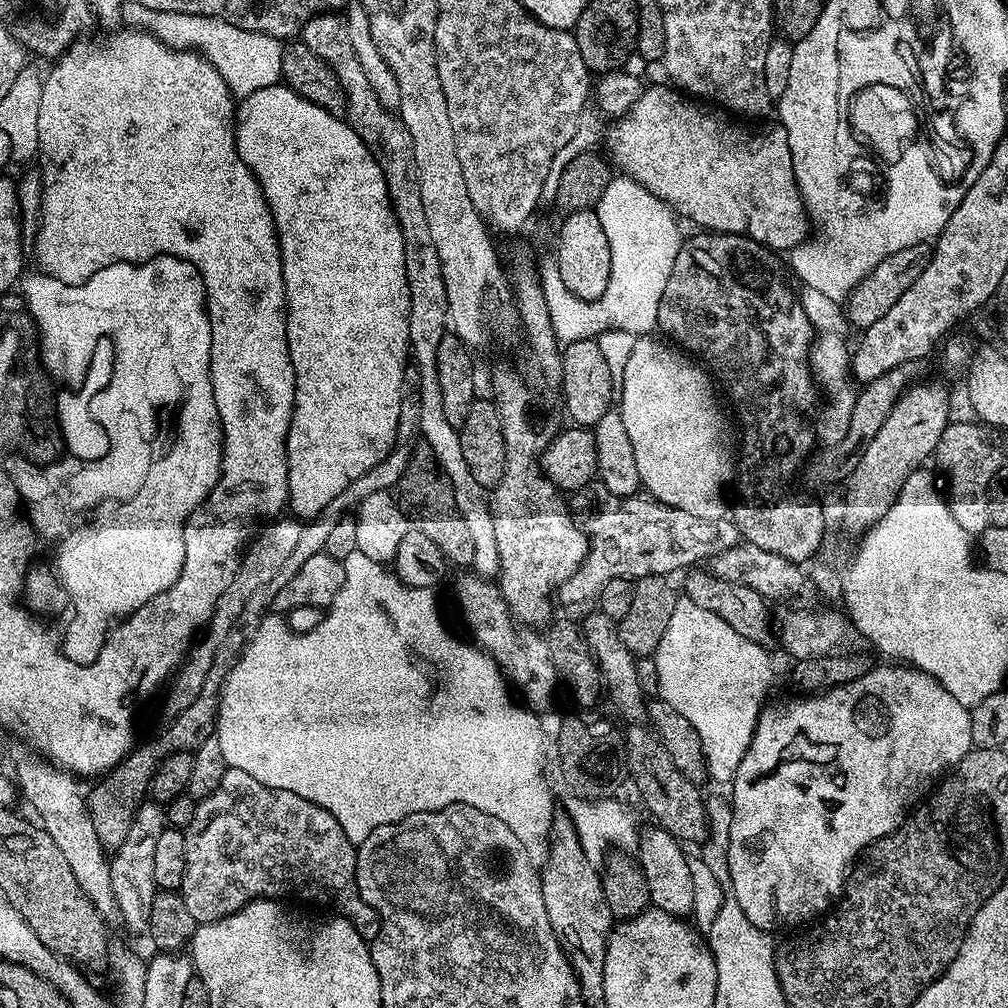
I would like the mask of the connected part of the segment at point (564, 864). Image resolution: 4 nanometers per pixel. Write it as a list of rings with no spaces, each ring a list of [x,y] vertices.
[[[553,815],[552,831],[548,833],[548,855],[544,866],[545,868],[542,868],[539,873],[540,889],[542,890],[542,902],[546,902],[546,918],[550,920],[552,933],[556,936],[560,949],[567,956],[568,964],[571,966],[577,982],[580,983],[583,999],[588,1002],[591,1002],[591,1000],[603,1001],[604,954],[606,952],[608,933],[614,927],[614,917],[604,897],[601,873],[598,871],[597,865],[589,862],[586,858],[576,833],[576,827],[573,826],[571,819],[567,815]]]

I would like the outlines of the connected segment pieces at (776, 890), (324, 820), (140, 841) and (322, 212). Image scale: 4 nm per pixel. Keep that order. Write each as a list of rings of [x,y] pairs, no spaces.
[[[872,666],[868,673],[862,674],[849,684],[805,695],[805,700],[792,700],[780,709],[765,707],[760,714],[750,746],[730,782],[732,817],[728,839],[728,884],[730,895],[736,899],[738,906],[742,906],[742,914],[746,914],[746,918],[750,918],[754,926],[766,933],[775,933],[775,928],[792,928],[795,924],[807,925],[823,917],[833,907],[837,897],[843,893],[846,873],[857,863],[858,857],[868,845],[898,830],[906,819],[906,813],[921,799],[919,796],[924,783],[943,777],[974,747],[970,734],[971,711],[964,708],[962,702],[958,702],[958,698],[954,698],[954,694],[950,694],[950,690],[946,690],[944,685],[939,684],[930,674],[911,666],[896,667],[900,668]]]
[[[227,767],[221,785],[212,796],[196,805],[197,817],[213,812],[216,817],[203,828],[200,822],[184,832],[186,838],[186,874],[178,889],[186,910],[197,925],[218,922],[245,908],[252,900],[280,900],[297,896],[316,904],[329,904],[336,914],[369,911],[356,888],[356,848],[346,838],[342,826],[324,808],[298,798],[290,790],[268,788],[258,778],[250,778],[246,770]]]
[[[155,802],[141,803],[130,822],[130,830],[126,830],[126,838],[122,838],[122,846],[118,846],[110,856],[110,879],[119,912],[119,923],[125,924],[132,932],[144,934],[148,931],[150,905],[158,891],[154,882],[154,850],[158,834],[162,834],[165,826],[166,812],[161,805]]]
[[[283,82],[254,90],[254,94],[243,97],[236,104],[236,149],[242,162],[246,162],[262,186],[262,194],[276,223],[276,236],[280,239],[284,306],[288,313],[286,338],[290,362],[296,375],[296,397],[288,431],[288,504],[297,512],[293,512],[297,517],[315,518],[325,512],[355,480],[365,479],[374,466],[388,459],[395,449],[392,447],[396,444],[396,431],[402,428],[400,399],[404,396],[404,367],[410,364],[410,286],[406,278],[406,250],[402,242],[402,230],[388,197],[382,166],[378,166],[374,154],[370,154],[347,119],[322,110],[322,106],[314,106],[314,102],[302,98]]]

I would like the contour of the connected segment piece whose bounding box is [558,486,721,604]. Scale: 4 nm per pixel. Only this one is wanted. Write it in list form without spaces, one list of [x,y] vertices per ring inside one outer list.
[[[589,486],[571,497],[570,508],[588,536],[588,557],[560,587],[559,603],[560,600],[564,604],[595,601],[600,591],[615,580],[635,582],[641,576],[669,574],[675,568],[691,569],[695,560],[711,561],[721,547],[715,523],[694,518],[694,514],[686,510],[678,510],[640,494],[621,498],[609,488]]]

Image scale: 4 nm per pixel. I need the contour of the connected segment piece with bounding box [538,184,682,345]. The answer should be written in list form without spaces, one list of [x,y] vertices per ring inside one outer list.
[[[632,184],[630,190],[633,198],[644,207],[641,212],[600,212],[602,230],[606,230],[606,242],[610,246],[610,280],[606,282],[602,298],[579,300],[572,296],[570,290],[566,290],[555,263],[548,262],[544,269],[539,269],[552,329],[561,345],[603,337],[603,332],[611,328],[633,332],[636,338],[656,328],[658,302],[662,302],[666,278],[670,278],[674,258],[678,258],[682,235],[673,209],[664,201],[650,194],[641,184]]]

